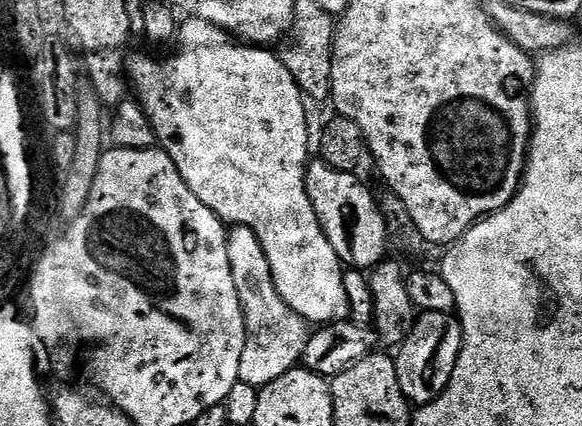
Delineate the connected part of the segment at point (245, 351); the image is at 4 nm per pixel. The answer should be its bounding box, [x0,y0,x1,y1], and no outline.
[227,224,310,390]

